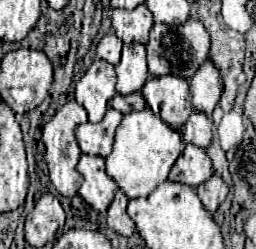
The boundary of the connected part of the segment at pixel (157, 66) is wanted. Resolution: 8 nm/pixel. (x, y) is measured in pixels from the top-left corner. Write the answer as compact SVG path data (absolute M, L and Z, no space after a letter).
M188 19L184 25L178 25L178 27L156 23L150 31L150 41L146 45L146 51L148 51L148 71L154 77L172 73L176 77L184 77L186 81L190 81L196 69L200 69L200 65L208 59L210 35L206 27L196 19Z

